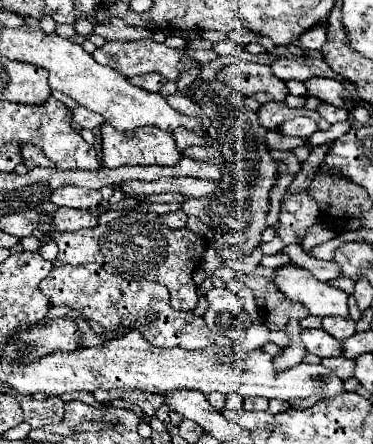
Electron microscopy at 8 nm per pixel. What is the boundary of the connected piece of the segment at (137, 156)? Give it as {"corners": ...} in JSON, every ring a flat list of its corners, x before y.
{"corners":[[109,124,101,126,103,138,103,166,105,168,119,168,119,166,135,166,135,164,159,164,159,166,175,166,181,160,179,150,175,148,175,140,171,132,145,126,133,130,131,134,123,134]]}

